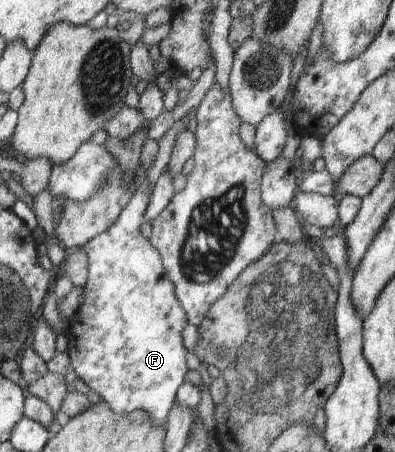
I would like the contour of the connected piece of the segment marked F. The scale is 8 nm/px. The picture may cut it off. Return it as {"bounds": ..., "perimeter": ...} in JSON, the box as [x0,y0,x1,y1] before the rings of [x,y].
{"bounds":[66,179,189,427],"perimeter":[[[139,179],[139,188],[134,193],[132,200],[124,207],[117,221],[110,226],[105,233],[100,233],[98,236],[90,239],[82,248],[82,252],[87,255],[87,259],[89,260],[87,266],[87,280],[82,286],[85,292],[85,299],[80,305],[80,308],[78,308],[77,313],[66,321],[67,337],[70,340],[70,343],[67,345],[67,352],[71,360],[70,365],[74,368],[77,377],[80,378],[90,390],[94,390],[102,401],[107,402],[108,406],[116,414],[123,415],[135,410],[145,410],[155,425],[162,425],[164,427],[168,413],[175,403],[177,390],[184,382],[184,376],[186,376],[189,370],[186,365],[186,353],[188,350],[183,345],[182,334],[183,328],[187,325],[187,314],[176,298],[174,284],[172,284],[172,281],[166,274],[160,253],[150,244],[149,239],[140,232],[140,226],[146,221],[143,216],[150,198],[147,194],[148,190],[146,189],[146,185],[142,185],[140,183],[141,180],[142,179]]]}

